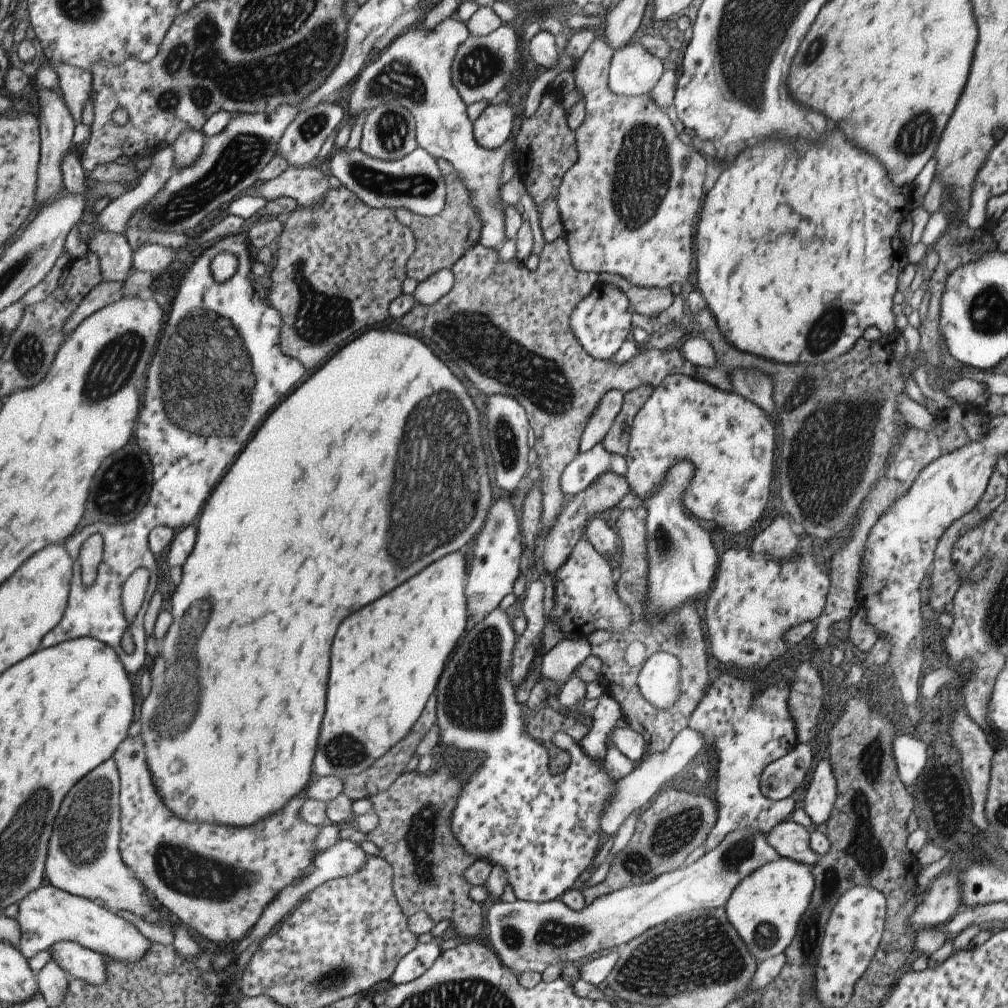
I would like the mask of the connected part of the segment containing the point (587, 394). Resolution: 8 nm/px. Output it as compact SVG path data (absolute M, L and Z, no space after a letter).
M565 237L545 244L536 270L528 269L516 257L510 262L500 262L497 249L486 248L480 243L472 246L462 258L458 258L451 270L455 281L450 292L428 306L416 302L415 307L402 316L400 324L406 330L414 334L420 332L424 338L428 336L432 342L436 342L440 350L444 350L464 370L464 374L480 392L487 396L503 393L522 404L536 436L533 448L538 454L536 466L541 473L537 483L543 500L539 529L545 537L552 530L568 500L560 488L560 478L570 461L579 453L582 433L604 392L612 388L630 392L640 384L648 384L655 389L670 375L697 378L699 368L686 360L681 350L675 347L667 350L654 347L641 350L643 345L638 345L638 352L623 365L617 364L614 359L598 360L589 355L570 330L570 312L573 304L580 302L592 291L598 283L599 275L594 272L580 272L574 268Z

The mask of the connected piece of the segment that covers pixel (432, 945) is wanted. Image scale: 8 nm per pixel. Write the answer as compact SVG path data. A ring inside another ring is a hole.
M438 942L420 943L412 952L409 952L400 960L391 976L391 981L394 985L397 985L420 978L434 964L440 953Z

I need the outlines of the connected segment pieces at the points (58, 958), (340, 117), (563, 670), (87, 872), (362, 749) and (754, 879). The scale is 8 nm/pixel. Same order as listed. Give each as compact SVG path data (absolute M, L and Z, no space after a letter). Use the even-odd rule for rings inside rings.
M70 941L58 942L48 950L68 978L78 978L92 986L102 986L106 982L106 962L101 954Z
M332 102L332 104L320 103L308 110L304 110L304 112L300 112L290 122L290 126L282 134L282 138L278 140L277 154L284 156L288 160L290 167L304 167L313 164L326 139L341 126L346 115L347 113L344 112L337 102Z
M562 639L542 656L541 677L568 682L590 654L591 646L587 639Z
M110 756L78 780L64 798L48 844L44 868L46 881L64 892L97 901L110 912L132 912L150 924L156 924L166 916L172 931L175 919L166 906L136 876L132 877L128 866L122 862L119 834L119 772L113 756ZM152 900L162 908L154 908Z
M460 551L448 553L423 568L400 588L352 612L340 624L332 646L326 716L322 722L316 756L312 762L315 778L364 772L410 734L428 699L435 693L436 685L450 655L455 652L458 640L466 632L466 576L464 556Z
M786 857L761 866L742 879L725 904L727 918L757 962L782 954L796 934L814 890L814 875L808 864Z

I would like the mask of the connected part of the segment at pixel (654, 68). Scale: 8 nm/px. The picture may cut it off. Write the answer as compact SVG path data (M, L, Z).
M632 40L613 54L608 86L620 96L649 94L663 72L662 60Z

